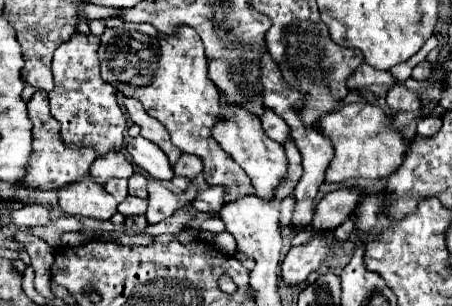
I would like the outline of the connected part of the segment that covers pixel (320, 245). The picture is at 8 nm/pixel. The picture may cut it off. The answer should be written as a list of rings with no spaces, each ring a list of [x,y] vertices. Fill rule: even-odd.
[[[314,235],[304,247],[292,247],[282,261],[282,279],[286,285],[300,285],[312,271],[320,269],[322,259],[328,253],[326,237]]]

